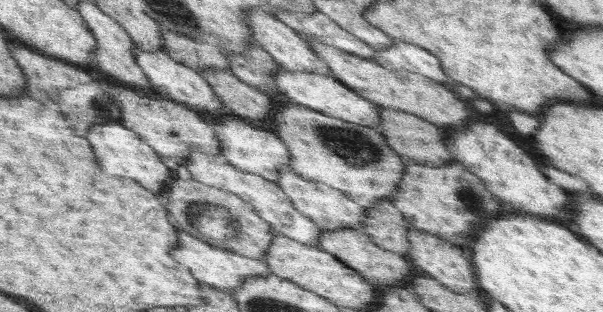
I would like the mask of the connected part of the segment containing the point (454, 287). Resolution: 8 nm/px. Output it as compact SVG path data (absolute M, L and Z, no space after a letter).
M413 227L408 231L408 240L410 240L410 249L407 258L419 271L430 275L454 293L472 295L472 291L476 291L476 273L467 251Z

